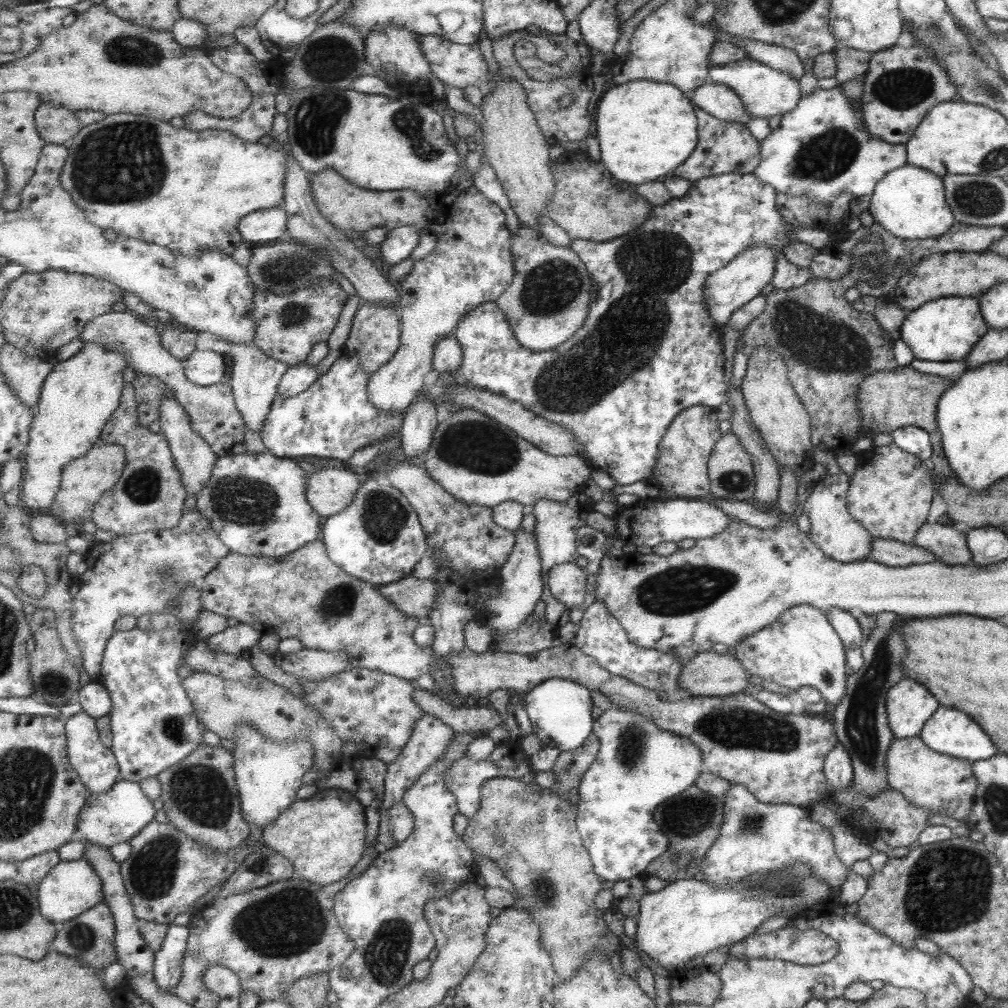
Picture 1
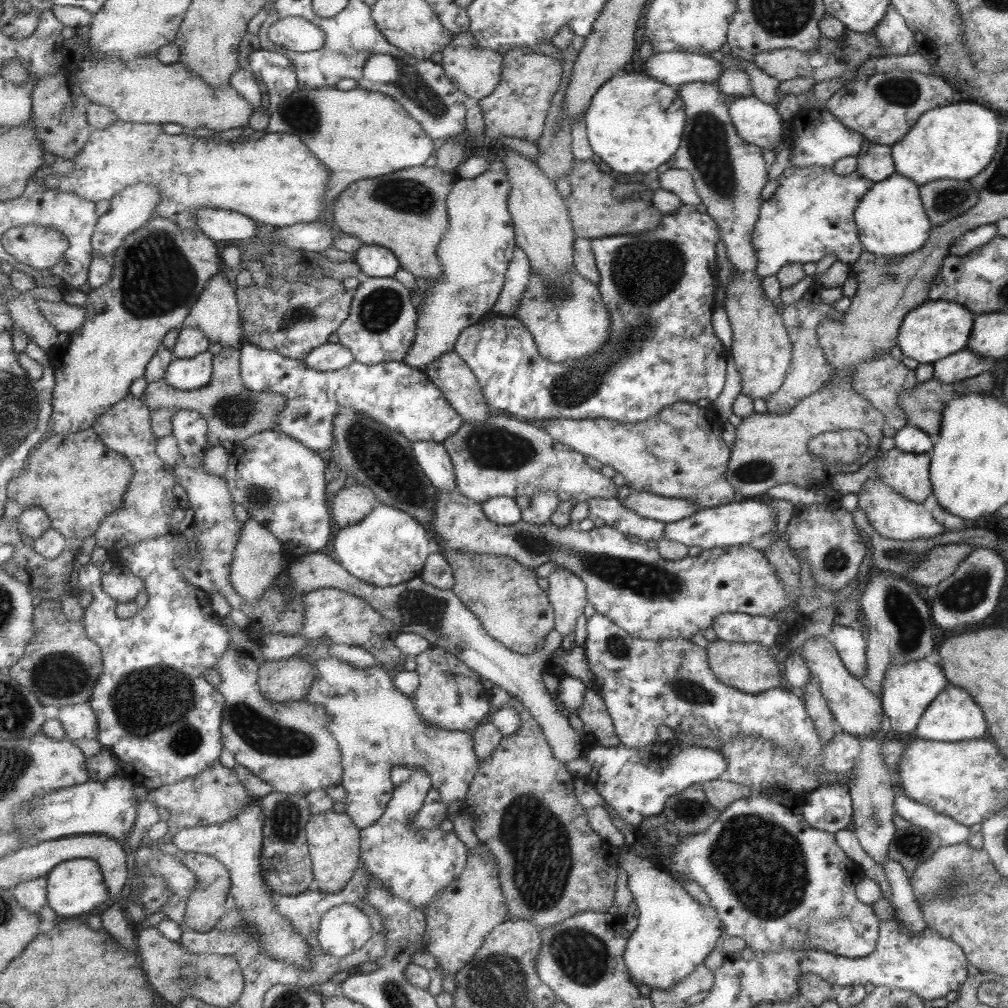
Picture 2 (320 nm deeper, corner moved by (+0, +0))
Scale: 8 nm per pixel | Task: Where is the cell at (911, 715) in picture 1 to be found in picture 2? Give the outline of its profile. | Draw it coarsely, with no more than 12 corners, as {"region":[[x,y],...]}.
{"region":[[925,658],[889,665],[879,694],[888,729],[915,730],[949,683]]}

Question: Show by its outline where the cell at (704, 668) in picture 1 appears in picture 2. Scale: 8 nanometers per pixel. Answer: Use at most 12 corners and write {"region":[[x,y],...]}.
{"region":[[713,640],[706,655],[727,686],[779,687],[776,648]]}

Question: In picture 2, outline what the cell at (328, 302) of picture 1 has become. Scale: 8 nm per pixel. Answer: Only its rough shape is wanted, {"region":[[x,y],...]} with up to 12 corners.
{"region":[[339,279],[237,288],[247,343],[305,361],[350,317]]}

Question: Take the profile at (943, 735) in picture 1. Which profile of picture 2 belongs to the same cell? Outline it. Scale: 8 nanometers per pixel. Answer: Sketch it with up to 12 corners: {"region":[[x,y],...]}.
{"region":[[951,684],[922,714],[916,738],[981,738],[981,708]]}

